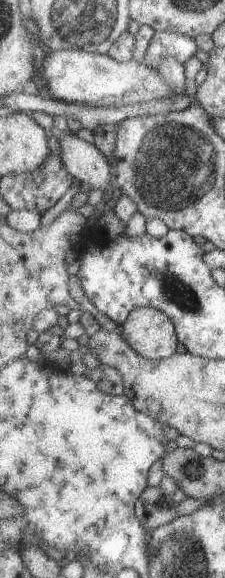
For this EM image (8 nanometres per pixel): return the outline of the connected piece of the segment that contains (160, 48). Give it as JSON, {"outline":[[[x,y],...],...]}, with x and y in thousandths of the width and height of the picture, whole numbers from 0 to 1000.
{"outline":[[[698,54],[653,83],[644,106],[689,118],[707,118],[711,100],[756,95],[818,112],[849,97],[867,99],[867,90],[884,83],[871,67],[840,61]]]}

